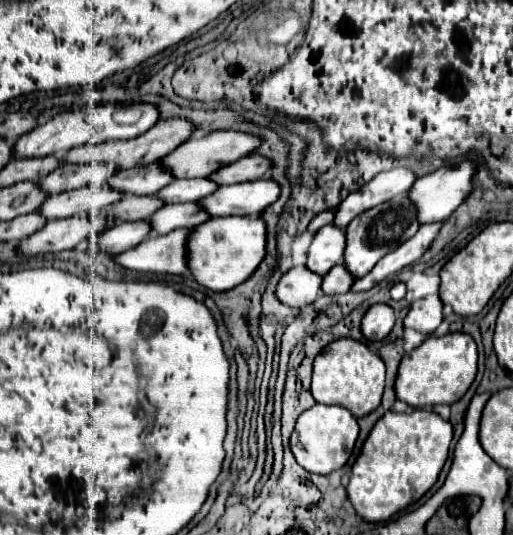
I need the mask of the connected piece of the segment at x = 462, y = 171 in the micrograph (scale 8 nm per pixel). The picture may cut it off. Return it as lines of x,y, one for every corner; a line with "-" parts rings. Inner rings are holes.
462,161
456,167
440,167
434,173
418,177
414,181
414,185
410,187
410,193
408,193
408,199
412,201
412,205
416,209
418,223
420,225
442,223
464,201
464,197
470,193
470,189
472,189
470,181
472,181
474,171
476,171
476,165
472,161

